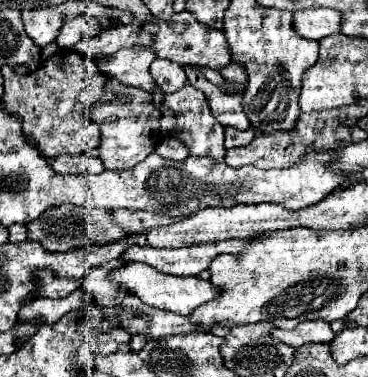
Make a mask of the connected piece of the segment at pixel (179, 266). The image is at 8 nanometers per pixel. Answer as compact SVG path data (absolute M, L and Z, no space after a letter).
M223 240L205 242L185 248L149 248L149 246L129 246L121 256L127 262L143 262L155 270L171 276L199 276L209 268L211 260L223 252L241 252L249 240Z

